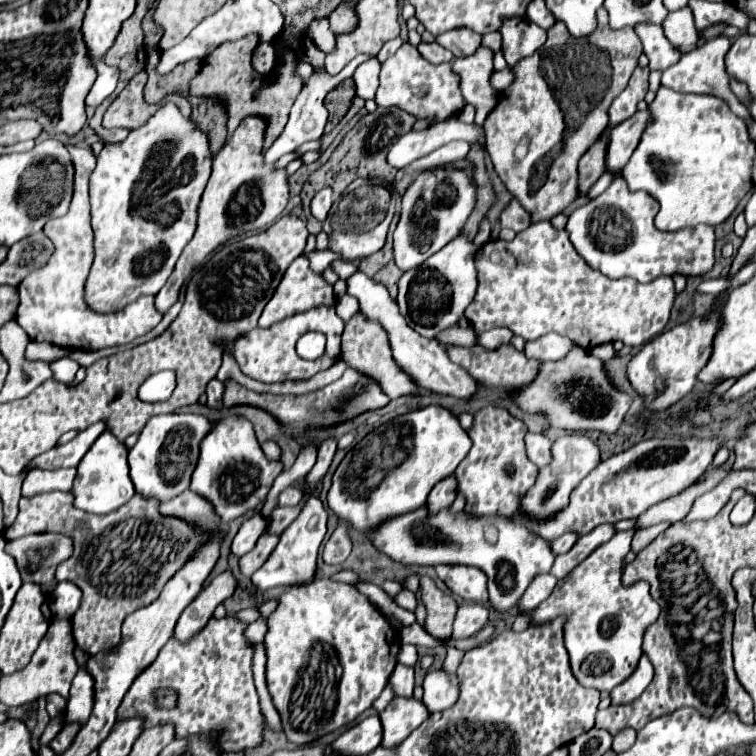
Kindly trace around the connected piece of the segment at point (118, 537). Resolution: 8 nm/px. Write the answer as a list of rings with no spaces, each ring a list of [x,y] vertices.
[[[49,491],[39,493],[33,497],[21,497],[19,501],[19,515],[13,527],[5,531],[7,539],[31,535],[31,533],[63,533],[73,537],[75,553],[71,559],[59,565],[55,579],[57,581],[73,581],[81,591],[81,605],[75,611],[72,622],[72,634],[77,647],[97,655],[101,651],[111,651],[121,643],[121,623],[133,611],[153,603],[165,583],[185,565],[185,561],[195,553],[197,547],[203,547],[209,541],[209,535],[191,523],[185,523],[177,517],[163,517],[159,513],[159,503],[155,499],[145,499],[143,495],[133,495],[129,503],[121,505],[117,511],[109,515],[89,515],[77,507],[73,507],[73,493],[63,491]]]

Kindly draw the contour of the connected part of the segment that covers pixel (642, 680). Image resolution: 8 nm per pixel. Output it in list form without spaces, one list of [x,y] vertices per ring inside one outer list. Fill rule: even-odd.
[[[643,653],[637,663],[637,671],[633,671],[633,675],[629,679],[625,679],[625,683],[617,685],[611,691],[613,703],[621,705],[621,703],[629,703],[629,701],[637,699],[647,689],[651,679],[653,679],[653,667],[651,667],[651,661],[647,659],[647,655]]]

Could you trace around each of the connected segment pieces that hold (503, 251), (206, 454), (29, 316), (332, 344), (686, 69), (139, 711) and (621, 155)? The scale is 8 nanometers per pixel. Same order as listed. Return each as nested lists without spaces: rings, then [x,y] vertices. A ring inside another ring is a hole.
[[[549,221],[533,223],[513,241],[497,239],[485,243],[475,257],[475,265],[479,285],[475,299],[465,309],[465,317],[479,333],[489,331],[491,327],[507,327],[513,335],[519,335],[525,341],[535,341],[553,331],[569,337],[583,349],[593,349],[613,341],[623,341],[629,347],[641,347],[663,331],[675,301],[675,287],[671,277],[659,277],[651,283],[639,283],[629,277],[609,279],[591,269],[573,249],[567,231],[555,229]]]
[[[227,417],[213,425],[209,435],[201,443],[201,457],[193,471],[189,489],[205,497],[217,517],[221,517],[223,523],[229,523],[245,513],[251,513],[259,507],[259,503],[265,501],[275,477],[283,471],[281,461],[269,461],[257,439],[253,425],[243,417]]]
[[[69,147],[69,155],[73,159],[75,175],[73,175],[73,199],[65,217],[49,219],[45,223],[43,233],[53,241],[55,249],[45,267],[33,269],[17,287],[19,291],[19,307],[15,321],[25,329],[31,341],[43,341],[59,347],[97,351],[103,347],[125,345],[133,339],[145,335],[161,321],[163,314],[155,309],[155,297],[141,297],[129,303],[125,309],[117,313],[95,313],[83,301],[85,279],[89,275],[93,263],[93,231],[91,231],[91,215],[89,215],[89,193],[87,183],[89,175],[95,169],[95,155],[81,153],[81,149]]]
[[[315,307],[307,313],[299,313],[293,315],[289,319],[283,319],[267,329],[255,327],[253,331],[249,331],[247,335],[233,339],[233,341],[223,341],[223,353],[231,353],[233,359],[239,363],[241,371],[257,381],[263,383],[281,383],[281,381],[303,381],[313,377],[315,373],[331,367],[341,353],[341,333],[343,333],[345,323],[337,317],[333,307]],[[307,331],[321,331],[327,337],[327,349],[323,353],[323,357],[315,359],[315,361],[305,361],[297,355],[295,351],[295,343],[301,335],[305,335]]]
[[[717,37],[717,39],[711,39],[711,41],[703,43],[701,47],[693,49],[691,53],[685,53],[679,63],[675,63],[675,65],[669,67],[669,69],[665,69],[665,71],[663,71],[663,77],[661,77],[661,83],[667,85],[667,87],[673,89],[673,91],[679,91],[679,93],[697,93],[697,95],[703,93],[703,95],[713,95],[713,97],[725,99],[725,101],[729,103],[731,111],[733,111],[737,117],[749,121],[749,119],[751,119],[749,111],[745,109],[745,105],[739,103],[739,99],[737,99],[737,97],[731,93],[731,89],[729,89],[729,75],[727,75],[727,71],[725,71],[725,63],[723,63],[725,53],[729,51],[729,47],[731,47],[731,43],[729,43],[727,37]]]
[[[223,617],[223,619],[209,619],[209,623],[193,635],[189,641],[177,641],[171,637],[165,647],[159,651],[157,659],[133,681],[131,689],[123,697],[123,703],[119,707],[119,719],[125,717],[135,717],[135,715],[145,715],[145,729],[155,727],[155,725],[165,725],[173,723],[177,737],[189,737],[197,733],[209,733],[209,731],[219,731],[221,741],[219,749],[221,751],[247,751],[263,741],[263,727],[265,719],[259,709],[259,697],[253,685],[253,643],[245,637],[245,627],[247,623],[239,621],[237,617]],[[159,689],[173,689],[177,693],[177,705],[173,709],[163,709],[157,707],[155,693]]]
[[[649,109],[637,111],[633,119],[627,119],[611,129],[609,135],[609,149],[607,149],[607,167],[615,173],[619,173],[633,151],[637,149],[637,143],[641,141],[641,135],[645,131],[645,125],[651,123]]]

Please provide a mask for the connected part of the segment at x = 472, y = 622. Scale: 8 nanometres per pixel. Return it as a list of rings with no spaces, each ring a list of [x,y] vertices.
[[[475,603],[461,605],[453,623],[453,637],[467,639],[479,633],[487,623],[487,617],[489,617],[489,609],[485,609],[483,605],[475,605]]]

